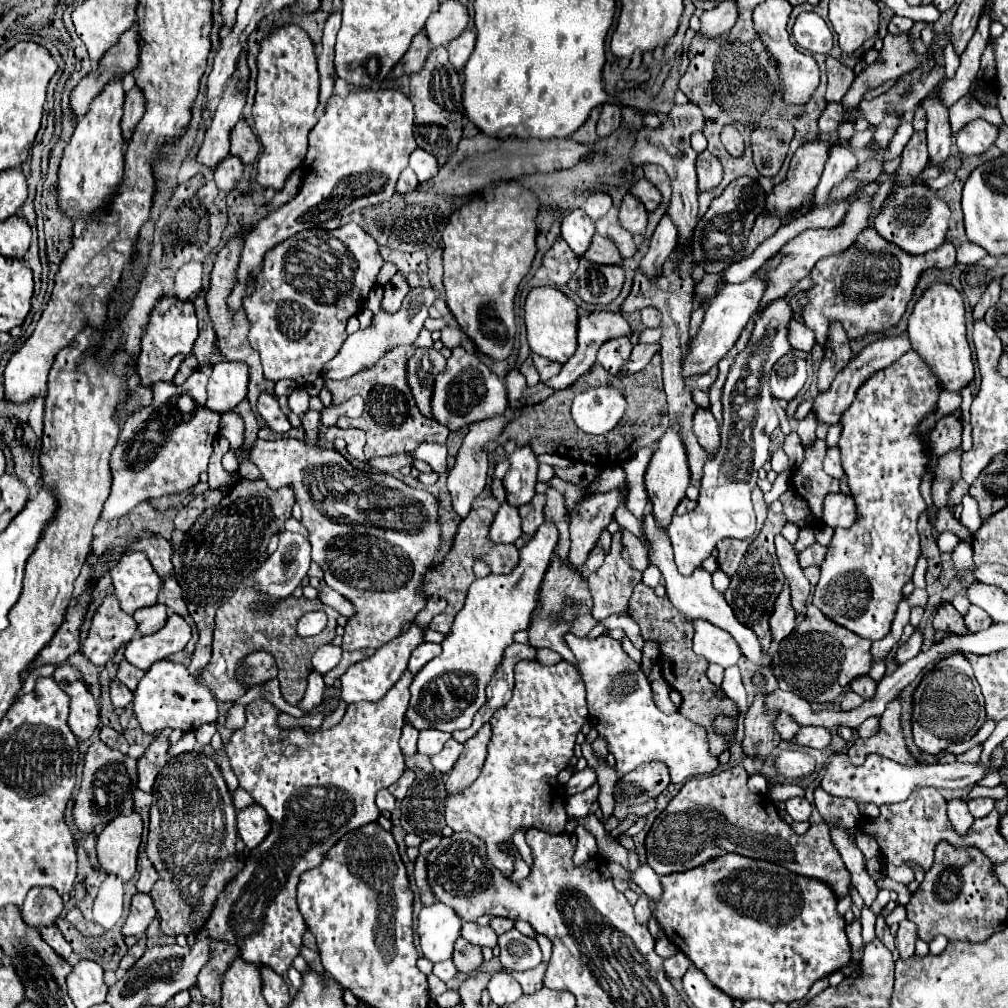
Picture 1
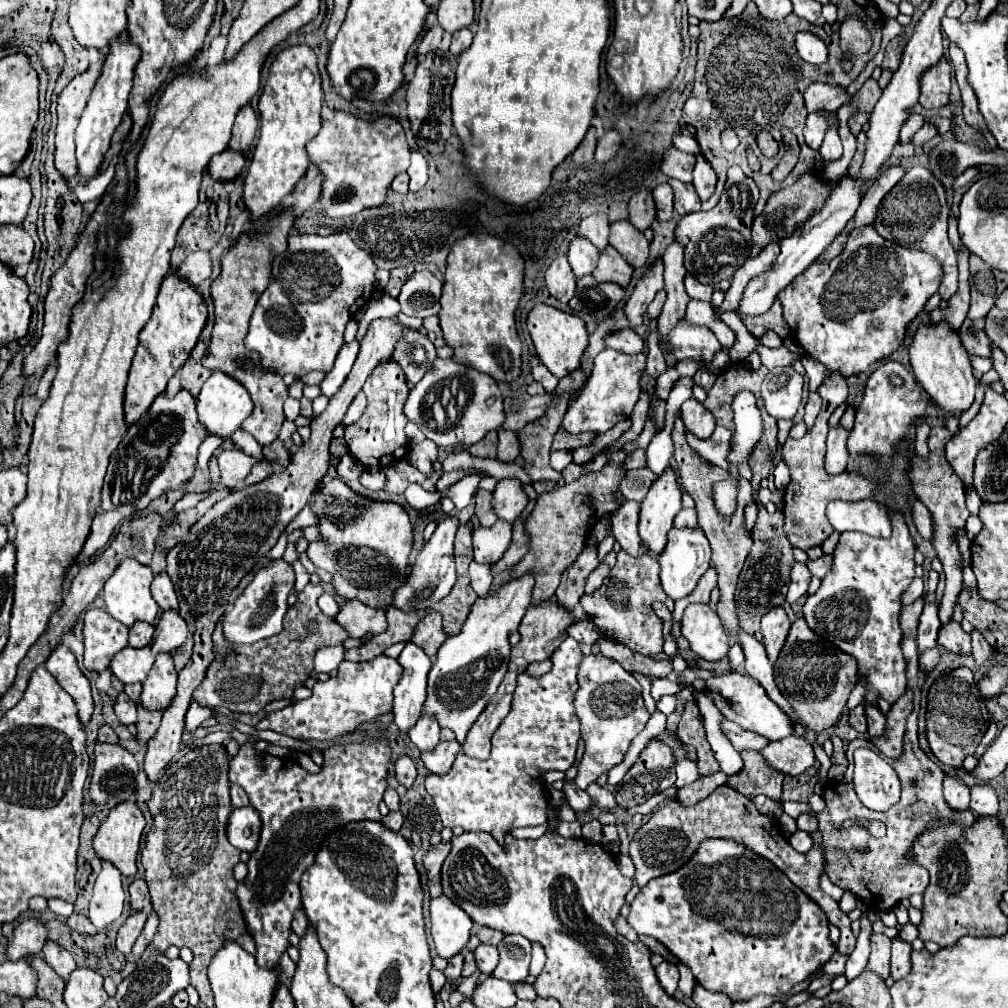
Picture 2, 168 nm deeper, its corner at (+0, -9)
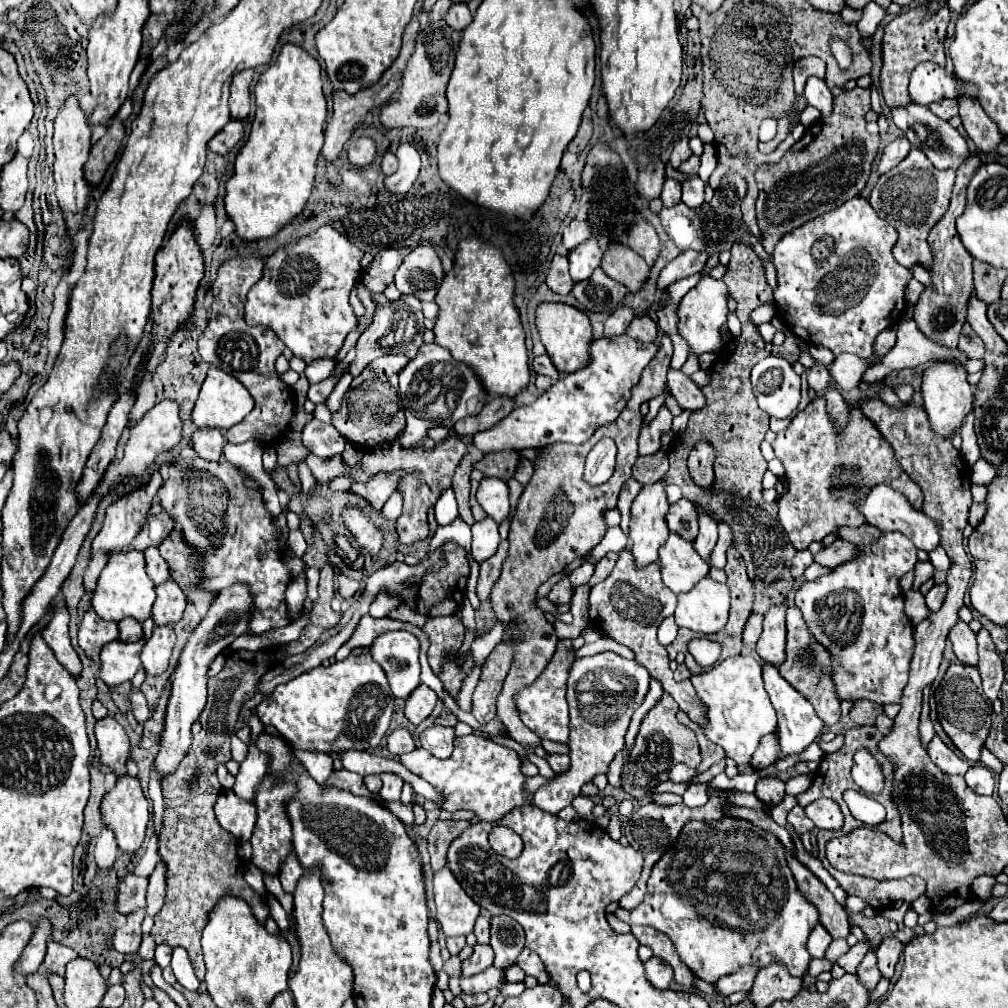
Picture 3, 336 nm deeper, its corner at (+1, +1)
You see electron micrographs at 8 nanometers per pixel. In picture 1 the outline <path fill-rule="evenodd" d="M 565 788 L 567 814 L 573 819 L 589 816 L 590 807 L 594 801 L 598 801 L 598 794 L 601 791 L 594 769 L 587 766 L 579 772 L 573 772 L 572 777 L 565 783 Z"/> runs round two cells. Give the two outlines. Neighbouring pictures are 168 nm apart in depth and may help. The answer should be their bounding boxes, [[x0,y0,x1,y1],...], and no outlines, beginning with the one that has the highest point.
[[565,766,596,796],[565,781,600,819]]

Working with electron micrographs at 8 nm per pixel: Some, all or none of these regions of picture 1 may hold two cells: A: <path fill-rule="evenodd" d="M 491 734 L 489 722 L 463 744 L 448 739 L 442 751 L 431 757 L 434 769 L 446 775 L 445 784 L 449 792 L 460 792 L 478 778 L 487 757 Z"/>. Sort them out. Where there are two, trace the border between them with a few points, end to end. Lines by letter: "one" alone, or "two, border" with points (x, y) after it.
A: two, border (463, 744), (461, 752), (447, 774)

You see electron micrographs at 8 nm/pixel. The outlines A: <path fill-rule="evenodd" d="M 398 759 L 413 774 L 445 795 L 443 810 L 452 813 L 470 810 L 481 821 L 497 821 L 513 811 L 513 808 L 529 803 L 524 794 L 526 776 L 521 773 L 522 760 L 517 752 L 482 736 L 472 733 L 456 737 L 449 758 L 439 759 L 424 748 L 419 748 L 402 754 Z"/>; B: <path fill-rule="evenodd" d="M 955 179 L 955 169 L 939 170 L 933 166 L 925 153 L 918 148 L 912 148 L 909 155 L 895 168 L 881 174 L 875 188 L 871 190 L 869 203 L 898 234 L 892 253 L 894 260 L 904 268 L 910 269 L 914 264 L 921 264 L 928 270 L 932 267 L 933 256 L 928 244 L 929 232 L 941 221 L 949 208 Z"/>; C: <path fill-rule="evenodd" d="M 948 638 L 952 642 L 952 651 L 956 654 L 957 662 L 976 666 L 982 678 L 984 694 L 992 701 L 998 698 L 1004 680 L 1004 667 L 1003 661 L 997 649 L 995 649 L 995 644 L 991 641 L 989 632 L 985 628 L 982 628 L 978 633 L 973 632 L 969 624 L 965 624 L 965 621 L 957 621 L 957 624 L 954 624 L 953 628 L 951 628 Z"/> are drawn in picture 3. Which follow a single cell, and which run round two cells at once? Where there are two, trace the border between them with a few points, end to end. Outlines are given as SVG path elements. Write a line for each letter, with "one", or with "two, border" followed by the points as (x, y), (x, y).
A: one
B: one
C: two, border (976, 633), (977, 650), (977, 666)

